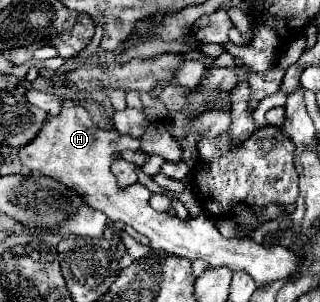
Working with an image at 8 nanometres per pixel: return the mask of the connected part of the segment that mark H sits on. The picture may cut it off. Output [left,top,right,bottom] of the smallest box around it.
[19,97,299,285]

